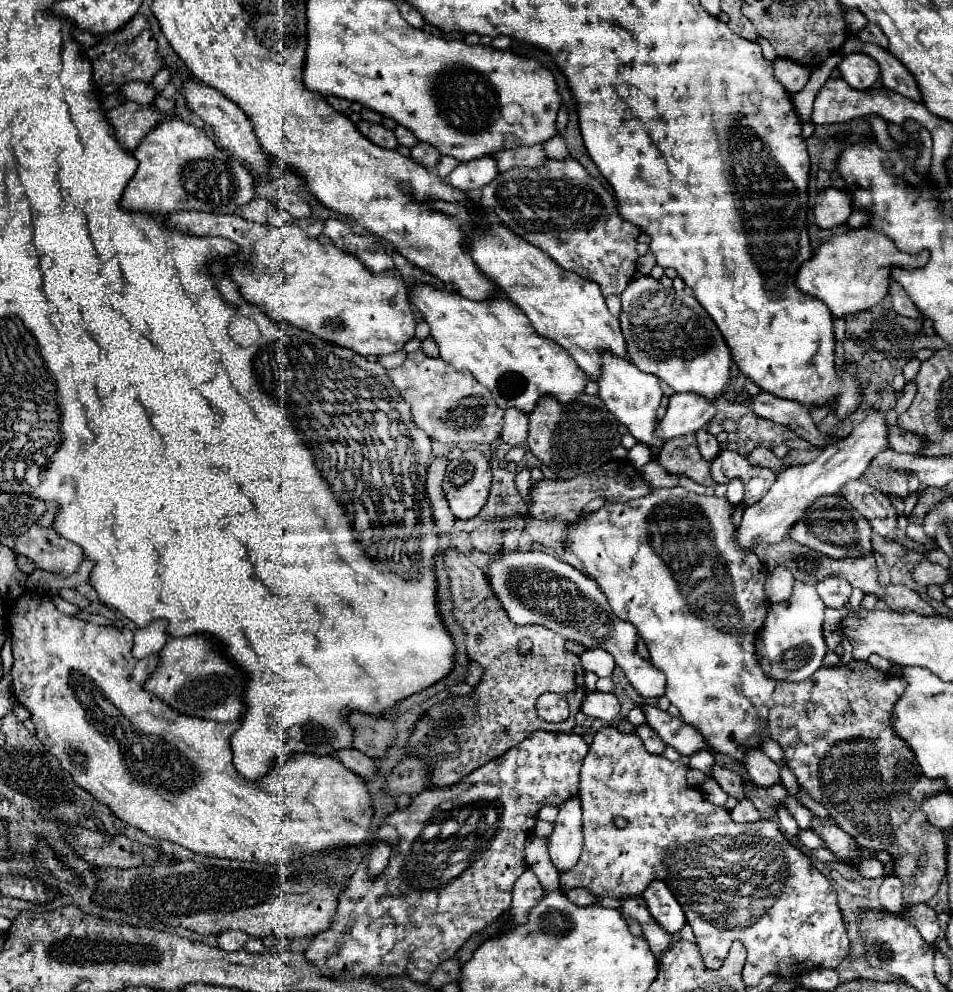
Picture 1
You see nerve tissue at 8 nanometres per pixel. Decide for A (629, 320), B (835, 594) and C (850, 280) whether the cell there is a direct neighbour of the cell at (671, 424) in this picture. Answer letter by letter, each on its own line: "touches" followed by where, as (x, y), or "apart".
A: touches (696, 393)
B: apart
C: apart

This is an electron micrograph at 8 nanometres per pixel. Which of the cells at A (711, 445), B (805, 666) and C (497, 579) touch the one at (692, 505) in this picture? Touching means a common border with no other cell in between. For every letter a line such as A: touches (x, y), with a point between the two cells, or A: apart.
A: apart
B: touches (755, 648)
C: touches (609, 604)

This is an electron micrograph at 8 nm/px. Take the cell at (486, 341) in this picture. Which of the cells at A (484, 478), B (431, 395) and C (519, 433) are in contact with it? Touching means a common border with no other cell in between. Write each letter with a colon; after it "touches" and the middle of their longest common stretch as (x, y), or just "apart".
A: apart
B: touches (488, 391)
C: touches (517, 410)

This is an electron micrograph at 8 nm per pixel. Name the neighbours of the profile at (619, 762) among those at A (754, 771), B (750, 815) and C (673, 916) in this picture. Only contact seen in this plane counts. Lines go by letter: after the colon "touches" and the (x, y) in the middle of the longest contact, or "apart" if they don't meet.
A: apart
B: touches (741, 822)
C: touches (671, 892)

